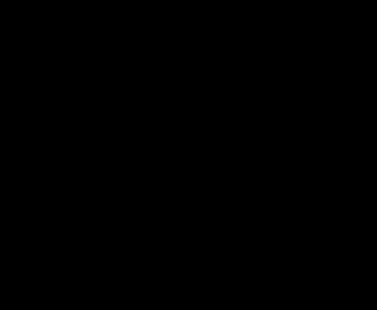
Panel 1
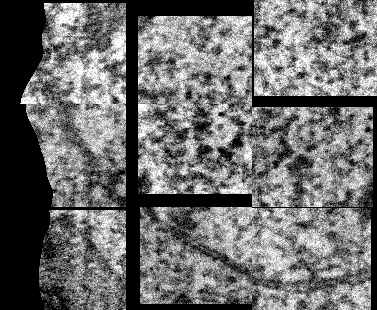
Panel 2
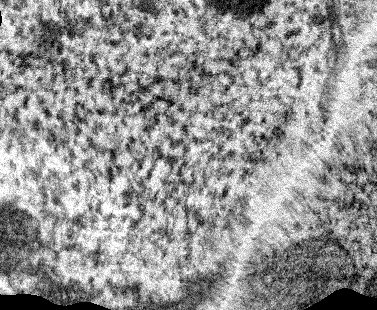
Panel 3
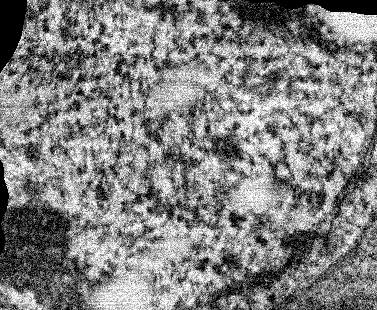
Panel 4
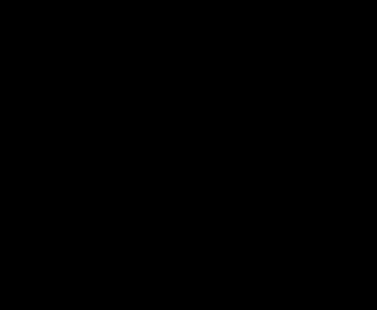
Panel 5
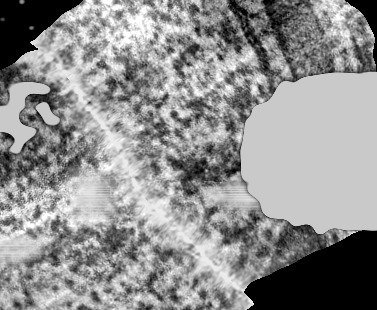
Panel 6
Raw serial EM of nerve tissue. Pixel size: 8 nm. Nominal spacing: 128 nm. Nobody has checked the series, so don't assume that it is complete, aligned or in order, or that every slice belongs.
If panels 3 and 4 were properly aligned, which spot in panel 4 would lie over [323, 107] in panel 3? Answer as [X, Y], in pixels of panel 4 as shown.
[361, 108]

